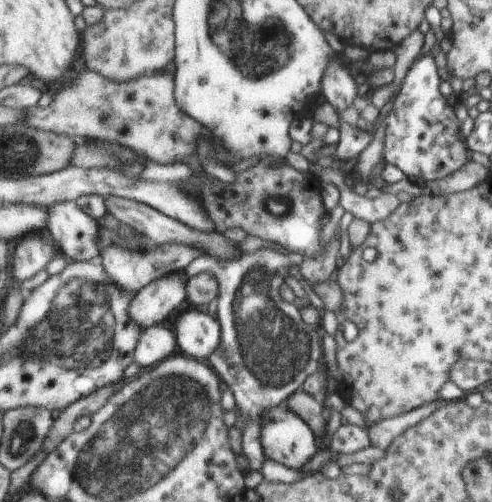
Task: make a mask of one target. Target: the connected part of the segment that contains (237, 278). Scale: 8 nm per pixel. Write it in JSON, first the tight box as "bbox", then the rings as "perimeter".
{"bbox":[185,248,322,471],"perimeter":[[[260,248],[251,254],[242,254],[234,259],[216,259],[216,257],[200,256],[185,270],[186,279],[200,275],[204,271],[212,271],[219,281],[218,317],[223,326],[223,340],[216,352],[208,357],[208,362],[219,373],[225,387],[231,390],[235,398],[238,412],[245,423],[242,431],[241,453],[248,459],[250,470],[259,471],[263,466],[266,454],[262,448],[262,415],[272,408],[284,403],[291,393],[301,389],[307,377],[318,370],[318,359],[322,354],[319,326],[302,324],[299,310],[287,304],[279,296],[279,288],[288,276],[290,265],[299,265],[304,259],[300,253],[289,251],[287,255],[274,249]]]}

